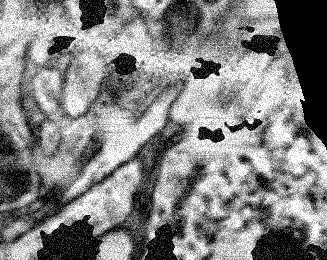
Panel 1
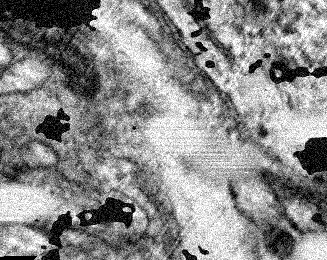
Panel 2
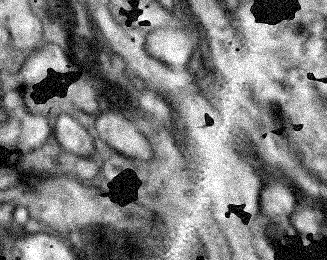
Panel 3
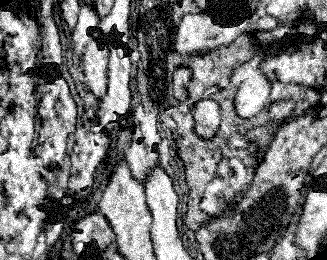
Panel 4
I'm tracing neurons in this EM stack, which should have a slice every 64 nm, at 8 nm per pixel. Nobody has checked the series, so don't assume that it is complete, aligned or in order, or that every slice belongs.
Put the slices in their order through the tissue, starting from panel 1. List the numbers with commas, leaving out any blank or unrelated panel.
1, 3, 4, 2

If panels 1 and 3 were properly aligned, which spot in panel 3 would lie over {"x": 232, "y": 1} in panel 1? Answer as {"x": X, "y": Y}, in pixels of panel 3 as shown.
{"x": 82, "y": 1}

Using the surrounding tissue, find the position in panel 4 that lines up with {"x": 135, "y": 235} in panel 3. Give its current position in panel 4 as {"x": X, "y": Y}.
{"x": 245, "y": 208}

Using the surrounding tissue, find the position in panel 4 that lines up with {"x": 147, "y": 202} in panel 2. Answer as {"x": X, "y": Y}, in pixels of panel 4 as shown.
{"x": 193, "y": 199}

